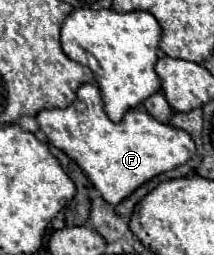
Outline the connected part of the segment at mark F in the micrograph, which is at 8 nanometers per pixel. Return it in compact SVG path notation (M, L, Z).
M95 83L81 85L77 99L67 109L41 111L37 121L49 143L77 161L103 199L113 205L119 205L149 179L187 163L195 155L195 143L187 131L153 119L143 107L131 109L123 121L113 123L103 111L103 97Z

